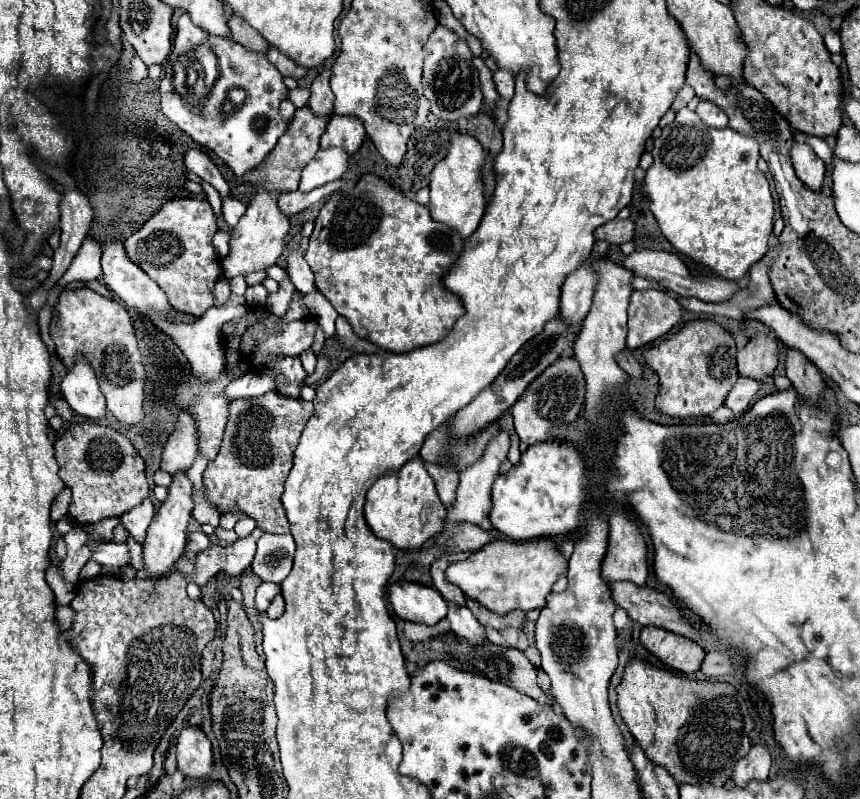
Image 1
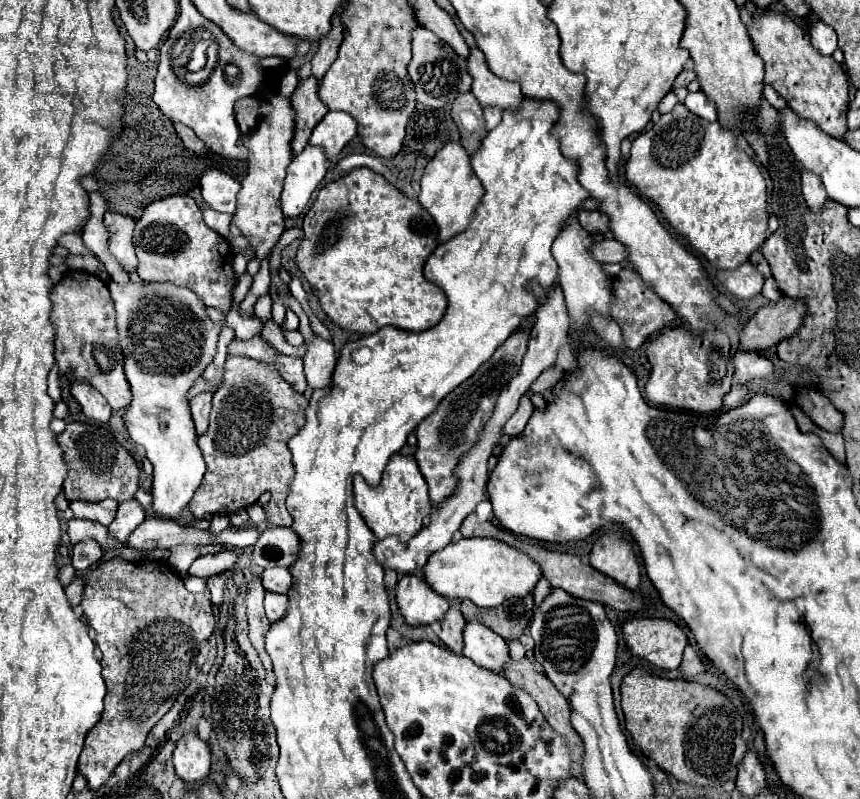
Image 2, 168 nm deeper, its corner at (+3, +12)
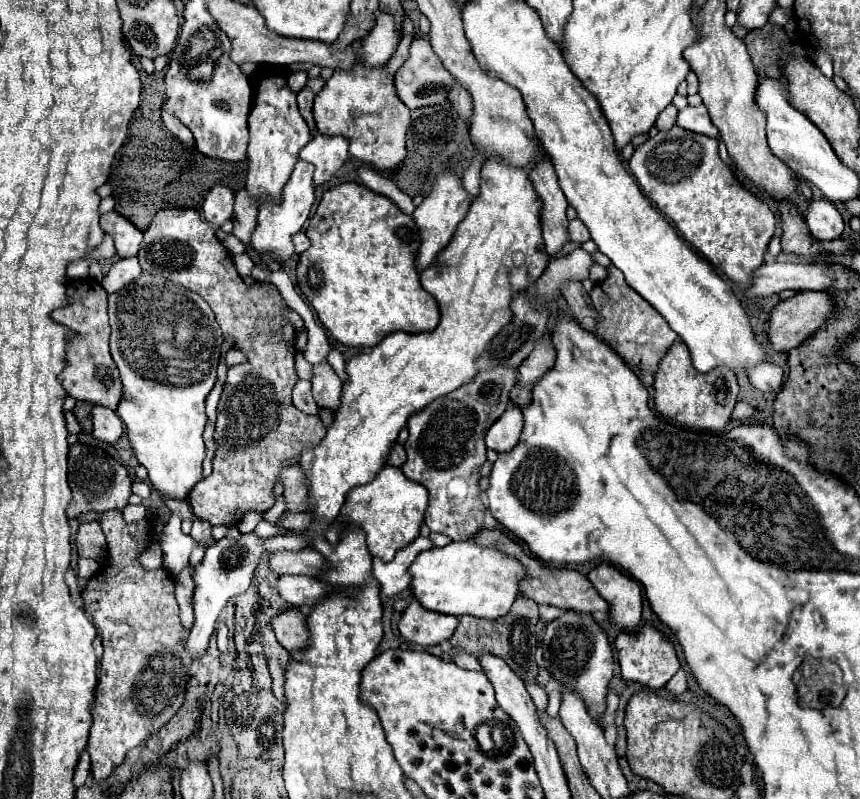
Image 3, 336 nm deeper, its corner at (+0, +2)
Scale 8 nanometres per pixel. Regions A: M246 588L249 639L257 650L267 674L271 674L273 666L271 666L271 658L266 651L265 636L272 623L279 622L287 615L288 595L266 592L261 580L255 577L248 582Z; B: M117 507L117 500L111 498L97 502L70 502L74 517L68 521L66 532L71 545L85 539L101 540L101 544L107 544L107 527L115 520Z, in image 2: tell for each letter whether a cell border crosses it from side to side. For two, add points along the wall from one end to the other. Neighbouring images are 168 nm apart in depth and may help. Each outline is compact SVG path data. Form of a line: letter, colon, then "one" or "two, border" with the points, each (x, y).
A: two, border (266, 592), (263, 596), (263, 609), (271, 623)
B: two, border (73, 517), (92, 519), (106, 527)

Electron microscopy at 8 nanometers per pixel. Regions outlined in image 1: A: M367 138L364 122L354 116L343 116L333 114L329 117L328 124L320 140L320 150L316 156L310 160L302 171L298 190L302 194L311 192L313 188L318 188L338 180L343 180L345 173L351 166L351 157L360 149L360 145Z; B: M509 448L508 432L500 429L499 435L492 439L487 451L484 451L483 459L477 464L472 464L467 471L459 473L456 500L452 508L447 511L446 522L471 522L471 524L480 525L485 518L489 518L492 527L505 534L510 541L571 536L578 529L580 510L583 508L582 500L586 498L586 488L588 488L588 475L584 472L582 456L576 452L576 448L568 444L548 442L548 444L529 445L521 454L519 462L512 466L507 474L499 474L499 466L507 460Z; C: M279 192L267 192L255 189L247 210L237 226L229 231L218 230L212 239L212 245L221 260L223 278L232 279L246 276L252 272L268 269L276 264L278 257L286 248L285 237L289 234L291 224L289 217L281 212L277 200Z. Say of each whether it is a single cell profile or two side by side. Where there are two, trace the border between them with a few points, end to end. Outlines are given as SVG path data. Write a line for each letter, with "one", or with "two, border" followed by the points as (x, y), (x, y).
A: two, border (321, 148), (340, 146), (352, 155)
B: two, border (499, 474), (491, 484), (491, 503), (487, 517)
C: two, border (230, 230), (228, 252), (221, 260)

